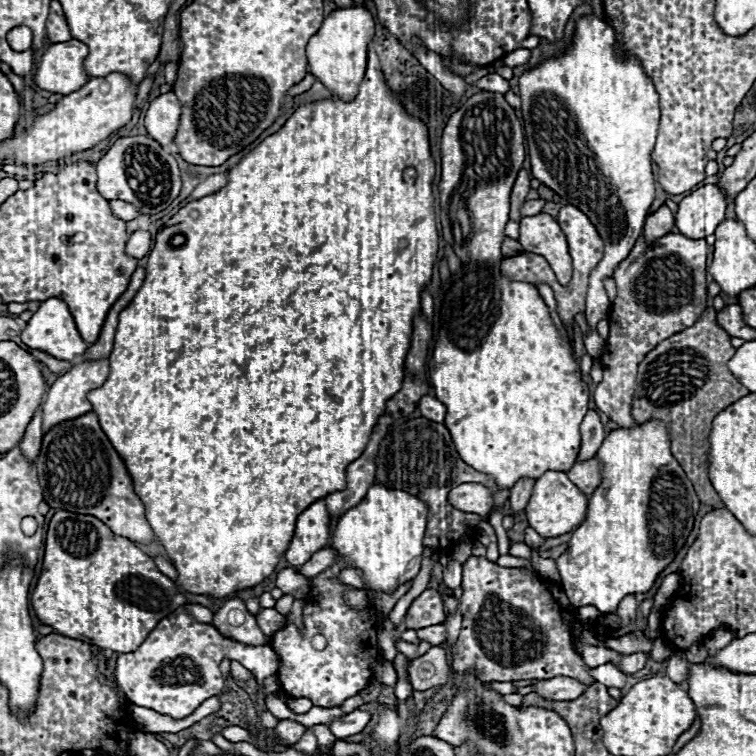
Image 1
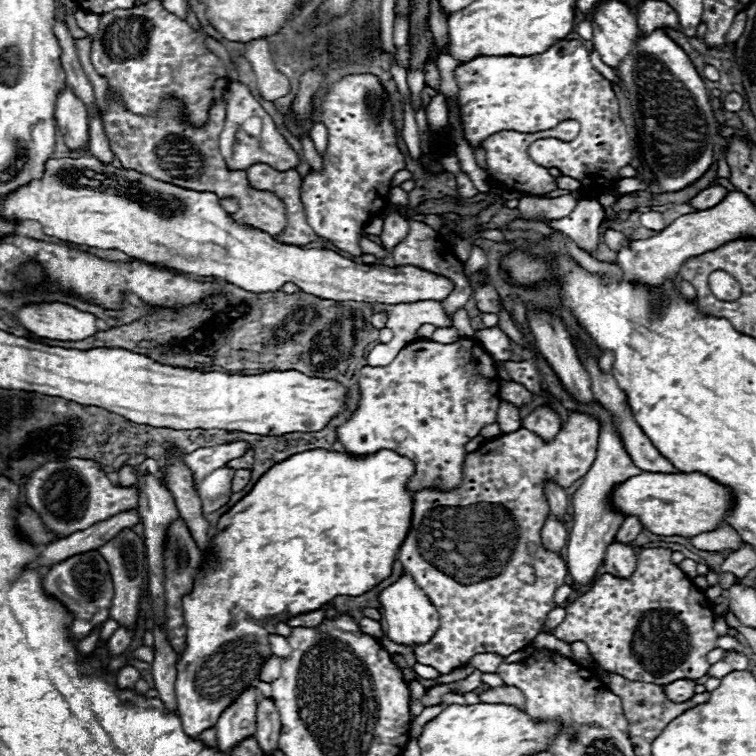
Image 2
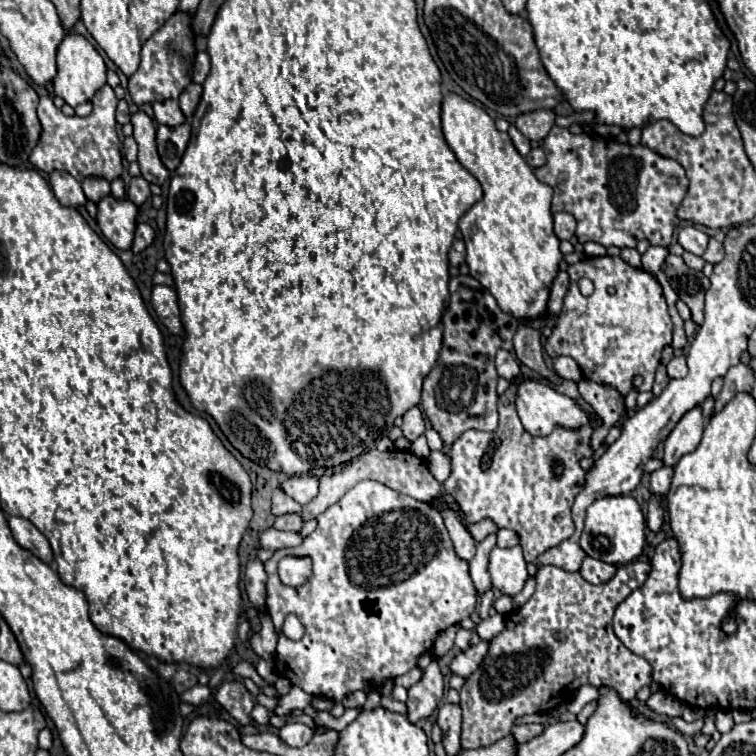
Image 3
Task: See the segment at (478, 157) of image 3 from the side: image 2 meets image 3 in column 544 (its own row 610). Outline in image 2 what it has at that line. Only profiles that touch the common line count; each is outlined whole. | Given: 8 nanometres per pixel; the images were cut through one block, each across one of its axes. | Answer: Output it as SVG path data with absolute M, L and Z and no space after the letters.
M306 450L300 454L290 456L288 460L272 466L252 488L252 492L248 496L244 496L238 504L234 504L234 508L224 514L218 520L218 534L214 536L214 548L216 548L216 560L218 564L206 564L202 570L202 576L198 576L198 588L194 588L194 592L190 596L186 596L186 600L182 600L184 604L184 620L186 620L186 652L180 656L178 660L178 676L176 676L176 706L178 706L178 714L182 720L182 728L188 736L196 738L202 730L212 728L218 722L218 716L226 710L226 706L230 706L238 694L242 692L242 688L246 688L246 684L250 684L252 680L258 678L258 670L260 670L260 662L266 654L270 654L270 644L268 644L268 634L276 634L274 626L276 622L286 622L288 618L302 614L302 612L312 612L318 610L320 606L324 606L326 602L330 602L334 596L360 596L372 588L376 588L382 580L386 580L388 576L392 576L392 564L396 560L396 554L400 550L400 546L404 544L408 530L410 530L410 522L412 522L412 506L414 506L414 498L412 492L408 492L406 484L414 474L414 462L410 462L410 458L400 456L394 450L378 450L374 454L368 456L352 456L346 452L332 452L332 450Z

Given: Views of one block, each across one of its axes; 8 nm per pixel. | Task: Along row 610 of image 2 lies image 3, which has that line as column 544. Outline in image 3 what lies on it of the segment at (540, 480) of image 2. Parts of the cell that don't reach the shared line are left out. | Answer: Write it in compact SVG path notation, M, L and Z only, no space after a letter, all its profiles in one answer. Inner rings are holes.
M510 384L508 390L498 400L498 412L500 412L500 426L496 432L480 432L480 430L468 430L460 434L460 438L452 444L450 450L450 476L444 482L444 490L452 494L464 514L466 522L480 522L482 518L492 518L498 528L510 528L518 534L520 546L524 550L526 562L534 562L536 556L540 556L544 550L558 546L562 540L570 538L574 534L574 522L570 516L570 508L574 502L574 496L584 486L584 470L580 468L580 460L592 454L590 448L590 436L592 426L582 426L578 430L566 430L556 428L546 438L534 438L530 436L518 414L516 414L516 384ZM554 464L562 464L562 472L554 474Z

